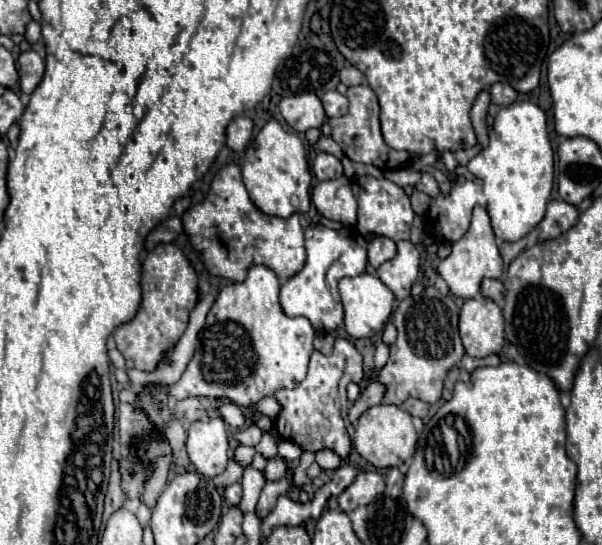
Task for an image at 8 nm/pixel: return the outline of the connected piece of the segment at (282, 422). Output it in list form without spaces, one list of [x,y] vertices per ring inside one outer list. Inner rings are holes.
[[[338,338],[330,354],[322,354],[318,350],[312,352],[308,374],[296,388],[292,390],[280,388],[274,394],[280,404],[280,414],[276,416],[272,426],[282,440],[290,440],[298,444],[302,450],[318,452],[318,450],[328,448],[336,452],[340,458],[348,458],[352,450],[352,440],[346,432],[346,424],[344,424],[344,418],[340,414],[340,404],[338,404],[338,382],[344,374],[346,358],[362,364],[360,354],[354,348],[354,344],[346,338]]]

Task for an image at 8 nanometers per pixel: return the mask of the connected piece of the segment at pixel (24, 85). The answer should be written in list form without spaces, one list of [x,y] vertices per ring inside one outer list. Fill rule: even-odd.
[[[34,50],[22,52],[18,58],[18,72],[20,72],[20,88],[26,94],[32,94],[44,76],[44,60]]]

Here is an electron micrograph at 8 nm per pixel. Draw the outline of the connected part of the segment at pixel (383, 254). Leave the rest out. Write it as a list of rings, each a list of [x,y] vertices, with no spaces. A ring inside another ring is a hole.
[[[378,236],[368,244],[368,262],[378,268],[386,260],[392,260],[396,256],[396,244],[390,238]]]

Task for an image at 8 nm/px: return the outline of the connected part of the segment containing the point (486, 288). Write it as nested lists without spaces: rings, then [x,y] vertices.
[[[486,278],[486,280],[482,282],[482,294],[484,294],[486,298],[494,300],[498,306],[504,304],[504,286],[502,286],[500,280],[490,280],[490,278]]]

